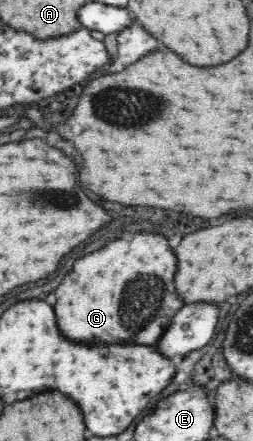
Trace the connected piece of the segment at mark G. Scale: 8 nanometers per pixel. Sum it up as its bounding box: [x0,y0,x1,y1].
[55,232,183,344]

